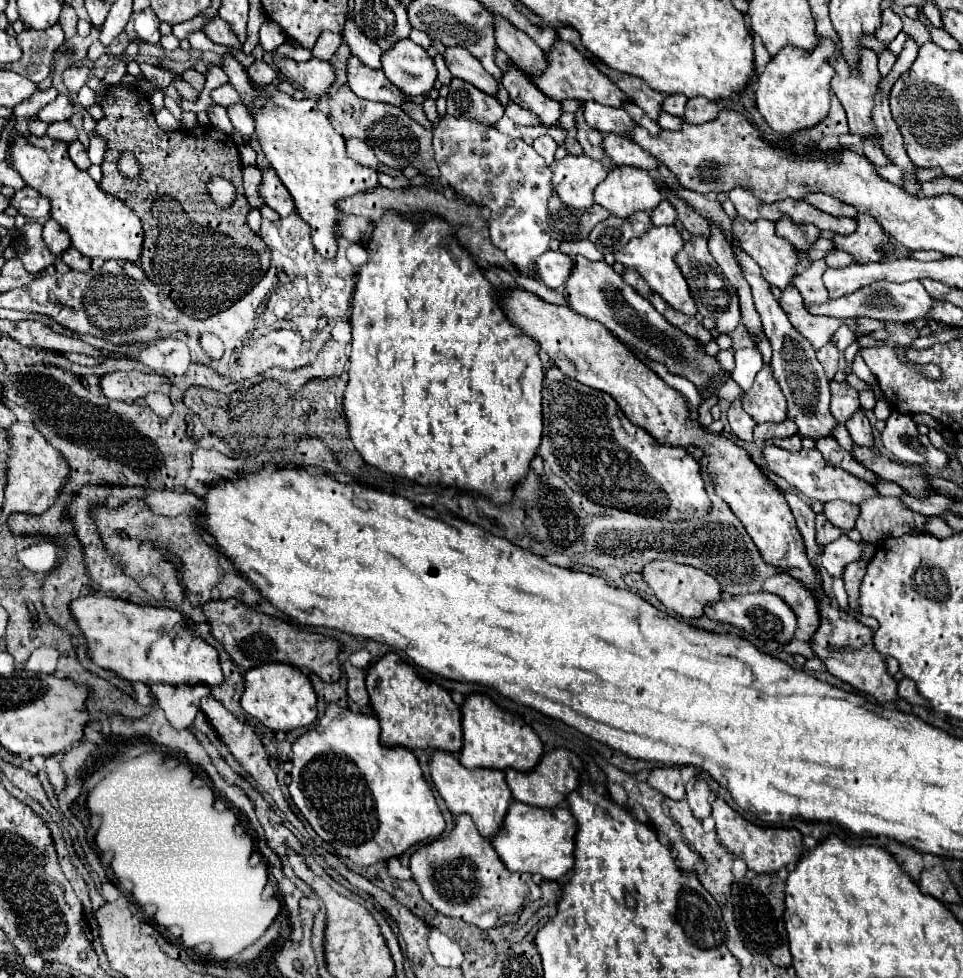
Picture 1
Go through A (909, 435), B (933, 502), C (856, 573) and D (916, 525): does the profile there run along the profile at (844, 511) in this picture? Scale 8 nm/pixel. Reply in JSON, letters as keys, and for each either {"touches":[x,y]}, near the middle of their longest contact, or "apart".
{"A":"apart","B":"apart","C":"apart","D":{"touches":[857,517]}}

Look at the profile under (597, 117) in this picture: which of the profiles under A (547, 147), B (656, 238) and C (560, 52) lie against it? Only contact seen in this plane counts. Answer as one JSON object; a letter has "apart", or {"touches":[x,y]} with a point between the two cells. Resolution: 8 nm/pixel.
{"A":"apart","B":"apart","C":{"touches":[602,104]}}

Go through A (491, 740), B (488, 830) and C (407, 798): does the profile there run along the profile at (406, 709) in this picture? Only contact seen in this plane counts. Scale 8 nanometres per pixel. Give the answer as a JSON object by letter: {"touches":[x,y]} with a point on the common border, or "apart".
{"A":{"touches":[461,729]},"B":{"touches":[445,751]},"C":{"touches":[380,740]}}

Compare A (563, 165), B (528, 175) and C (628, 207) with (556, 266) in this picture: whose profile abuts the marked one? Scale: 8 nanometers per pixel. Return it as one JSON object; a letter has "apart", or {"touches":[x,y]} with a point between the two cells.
{"A":"apart","B":{"touches":[537,258]},"C":"apart"}

